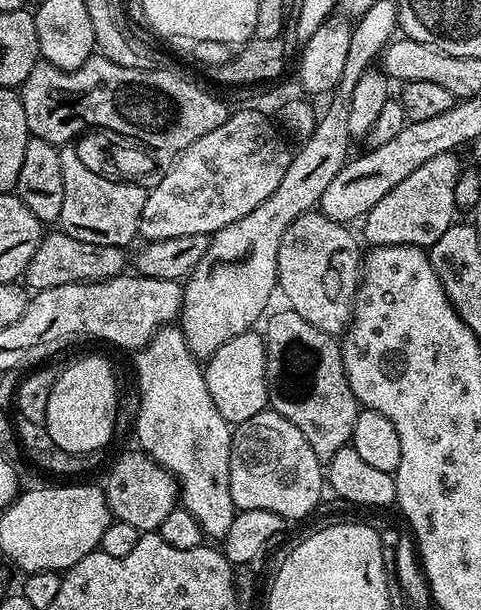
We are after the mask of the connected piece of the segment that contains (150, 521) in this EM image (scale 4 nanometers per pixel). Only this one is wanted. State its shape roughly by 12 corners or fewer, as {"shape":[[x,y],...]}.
{"shape":[[142,450],[104,482],[113,517],[157,531],[179,481]]}

